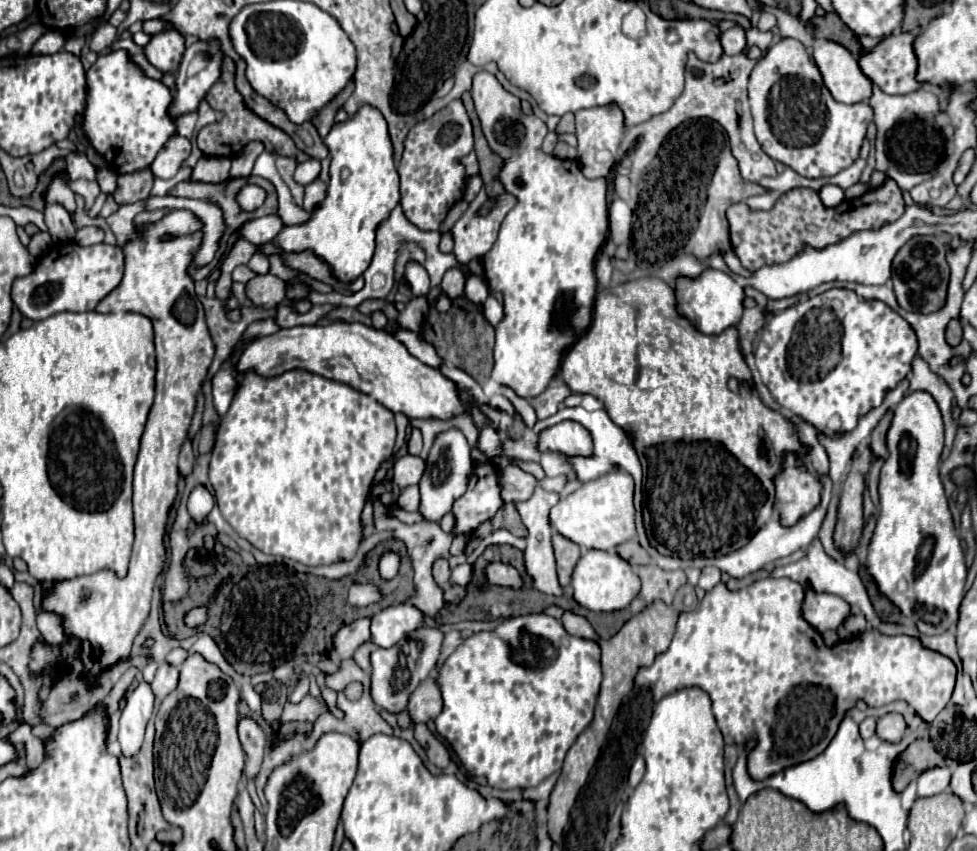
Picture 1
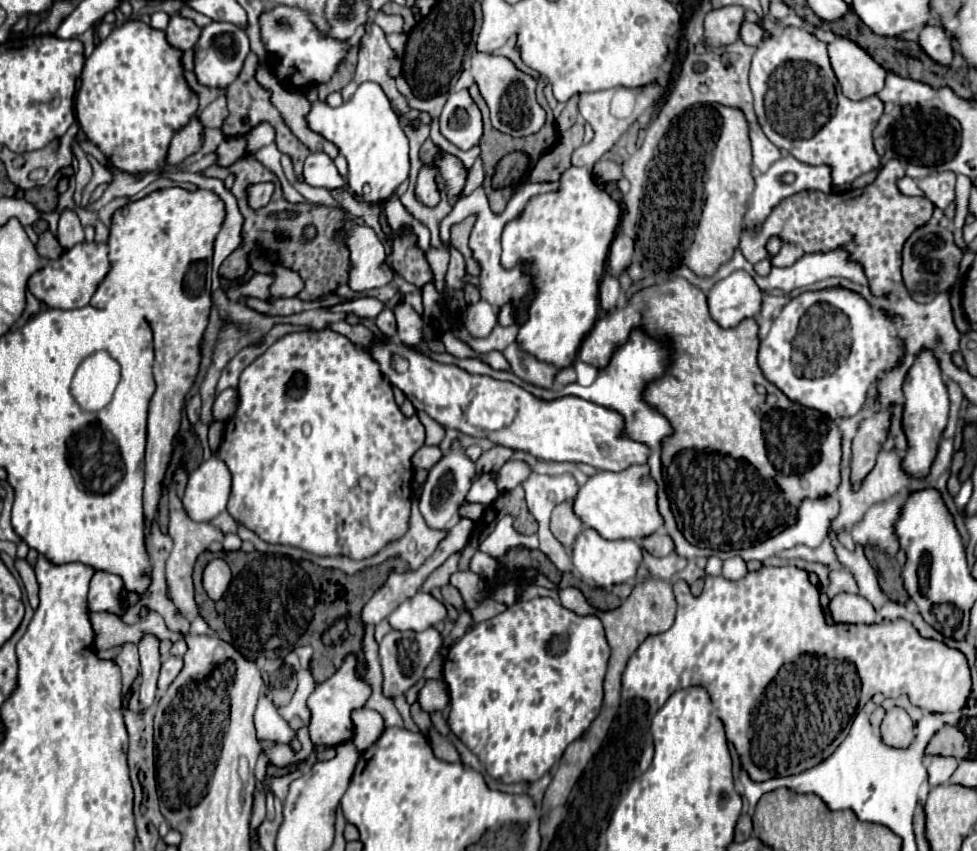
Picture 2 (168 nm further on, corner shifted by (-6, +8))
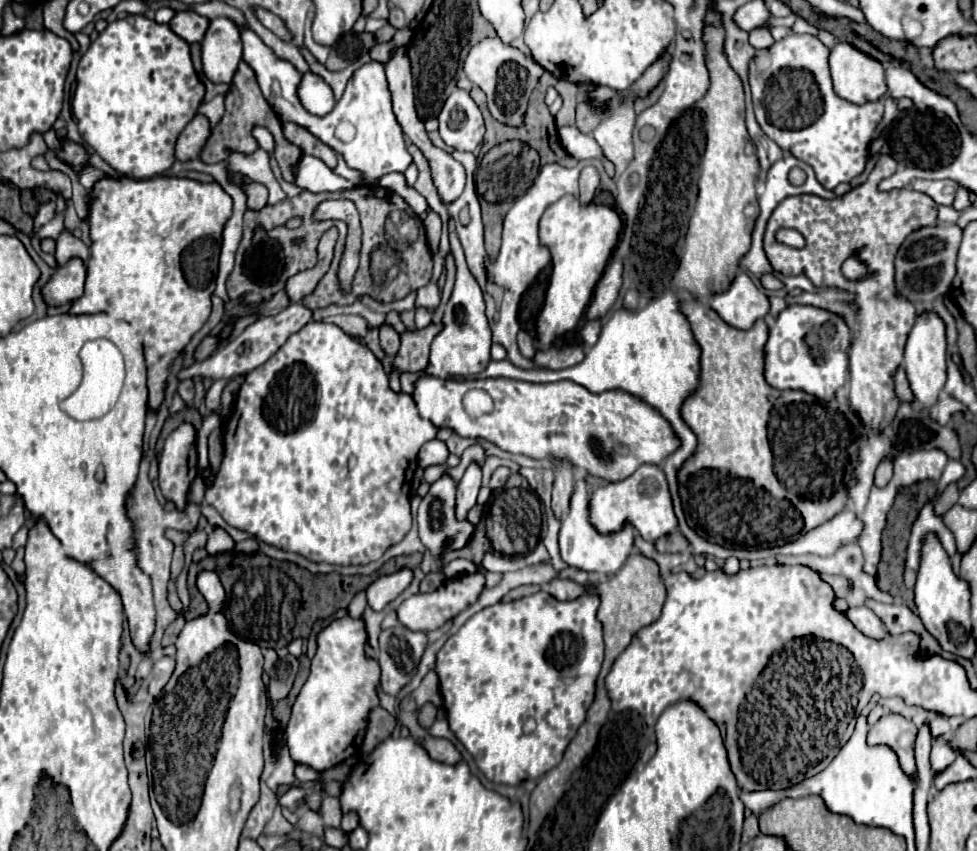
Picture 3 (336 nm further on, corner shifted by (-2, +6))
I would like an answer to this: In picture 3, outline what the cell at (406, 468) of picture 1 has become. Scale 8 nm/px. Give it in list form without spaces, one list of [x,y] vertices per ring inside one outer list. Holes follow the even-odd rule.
[[[433,438],[419,450],[419,466],[427,468],[433,464],[445,464],[447,456],[449,456],[449,450],[447,450],[445,442]]]

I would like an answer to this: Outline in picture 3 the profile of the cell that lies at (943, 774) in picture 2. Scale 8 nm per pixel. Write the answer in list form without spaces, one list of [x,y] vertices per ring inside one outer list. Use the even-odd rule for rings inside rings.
[[[933,738],[933,748],[931,748],[931,770],[941,772],[945,770],[957,756],[957,750],[951,748],[949,740],[943,738]]]

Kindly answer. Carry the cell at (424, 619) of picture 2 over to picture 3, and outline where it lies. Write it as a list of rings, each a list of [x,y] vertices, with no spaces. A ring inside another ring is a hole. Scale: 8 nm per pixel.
[[[481,572],[449,578],[435,592],[429,592],[429,594],[413,594],[407,600],[403,600],[401,606],[397,608],[399,622],[403,626],[407,626],[409,630],[419,630],[419,632],[437,630],[447,620],[455,618],[459,612],[463,612],[467,606],[471,606],[479,598],[479,594],[481,594],[483,588],[485,588],[485,576]]]

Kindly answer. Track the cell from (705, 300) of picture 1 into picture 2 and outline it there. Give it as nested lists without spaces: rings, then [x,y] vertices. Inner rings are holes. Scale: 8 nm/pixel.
[[[735,270],[719,280],[707,294],[711,318],[721,328],[733,328],[745,318],[753,318],[761,308],[761,290],[745,270]]]

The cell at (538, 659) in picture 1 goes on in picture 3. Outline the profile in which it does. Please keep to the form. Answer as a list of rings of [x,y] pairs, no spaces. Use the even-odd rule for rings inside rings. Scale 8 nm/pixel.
[[[537,592],[513,602],[497,602],[493,606],[483,608],[481,612],[473,614],[453,636],[449,636],[449,640],[443,644],[443,648],[437,652],[437,660],[435,660],[435,672],[439,676],[439,688],[441,688],[441,698],[443,698],[443,708],[447,712],[447,720],[449,720],[449,728],[451,732],[457,736],[457,740],[467,748],[467,752],[475,758],[477,768],[487,776],[487,780],[493,780],[497,784],[509,784],[509,786],[517,786],[523,780],[533,780],[533,778],[541,778],[547,770],[555,768],[561,758],[563,752],[567,748],[567,744],[571,742],[571,738],[575,736],[577,728],[583,724],[585,714],[593,702],[595,696],[595,680],[597,674],[601,670],[603,664],[603,632],[601,632],[601,622],[597,620],[597,608],[599,608],[599,596],[597,594],[581,594],[575,600],[567,600],[567,602],[559,602],[555,596],[551,596],[549,592]],[[533,718],[537,728],[531,734],[525,734],[523,726],[525,722]]]

